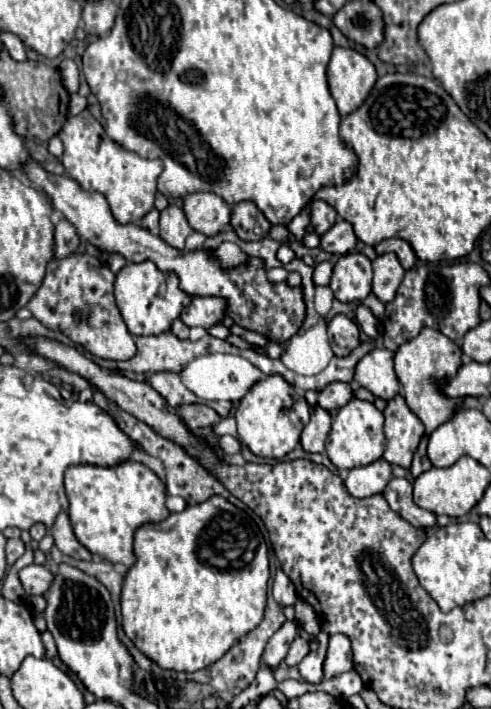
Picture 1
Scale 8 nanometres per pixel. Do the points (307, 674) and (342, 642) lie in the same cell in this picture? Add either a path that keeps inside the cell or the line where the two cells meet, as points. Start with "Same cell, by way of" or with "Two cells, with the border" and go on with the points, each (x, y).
Two cells, with the border (323, 680), (323, 664), (326, 658), (326, 653), (328, 653), (330, 636)

